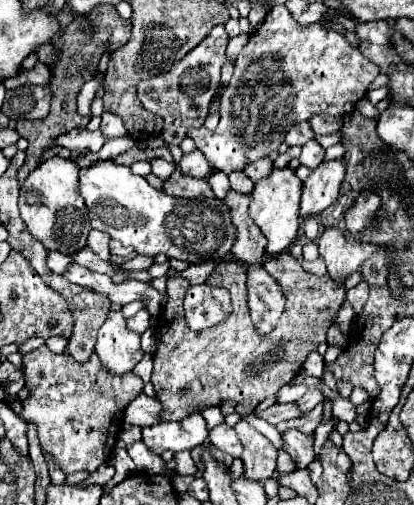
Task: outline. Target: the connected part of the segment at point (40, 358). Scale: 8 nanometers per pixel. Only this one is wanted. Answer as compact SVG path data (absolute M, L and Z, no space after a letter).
M46 346L26 354L22 364L26 388L32 390L32 396L22 402L20 418L36 424L42 452L52 454L64 474L98 470L112 456L126 406L142 394L144 382L140 376L134 372L112 376L112 372L100 366L96 354L88 362L76 362L72 356L54 354Z

